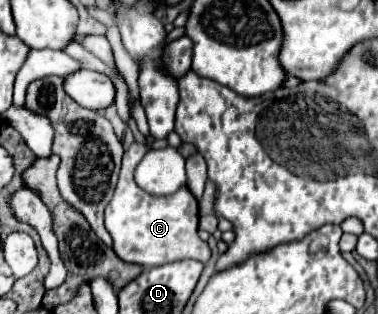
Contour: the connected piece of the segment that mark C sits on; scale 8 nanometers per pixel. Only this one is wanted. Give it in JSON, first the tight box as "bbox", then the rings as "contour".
{"bbox":[105,143,211,269],"contour":[[[133,143],[125,151],[115,195],[105,209],[105,227],[113,239],[113,251],[125,263],[135,263],[145,269],[181,259],[195,259],[201,263],[209,261],[211,257],[209,245],[201,241],[197,235],[199,229],[197,199],[187,187],[165,197],[153,197],[145,193],[133,179],[133,171],[139,163],[139,151],[147,151],[147,147]]]}

